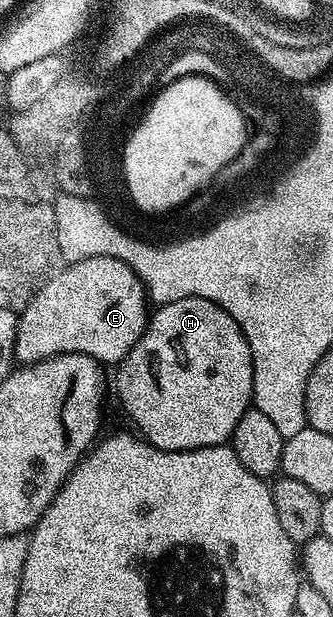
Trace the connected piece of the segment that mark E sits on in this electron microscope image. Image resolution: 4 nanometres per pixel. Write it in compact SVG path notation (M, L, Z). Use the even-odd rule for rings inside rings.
M95 256L65 263L51 275L37 287L27 306L19 309L16 360L21 365L33 364L73 352L86 354L101 366L119 365L148 325L150 301L138 274L118 258Z

